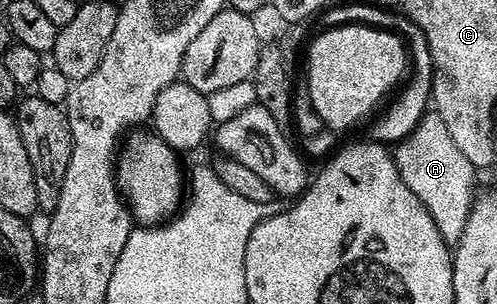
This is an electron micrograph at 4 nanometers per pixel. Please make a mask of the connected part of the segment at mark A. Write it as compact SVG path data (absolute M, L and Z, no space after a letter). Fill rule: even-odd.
M434 112L424 114L414 129L402 141L395 143L394 157L406 188L410 188L410 192L422 200L434 224L438 224L438 232L445 242L456 243L466 228L470 208L478 194L477 171L470 160L466 160L466 154L458 148L458 144L454 144L442 116Z

